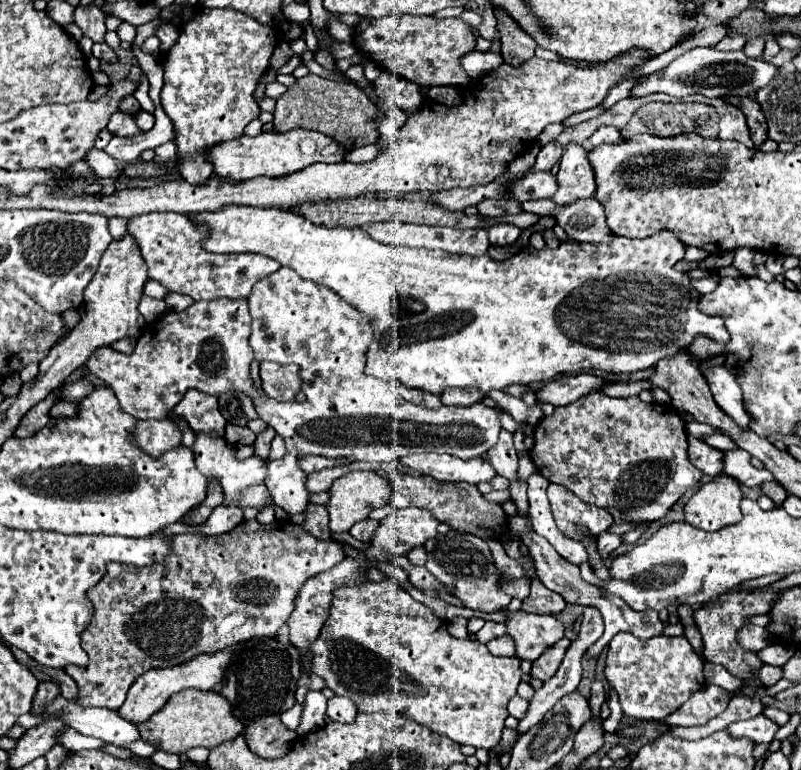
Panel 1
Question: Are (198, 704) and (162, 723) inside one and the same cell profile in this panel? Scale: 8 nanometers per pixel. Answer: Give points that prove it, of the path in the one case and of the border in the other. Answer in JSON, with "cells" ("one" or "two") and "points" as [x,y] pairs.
{"cells":"one","points":[[180,712]]}

